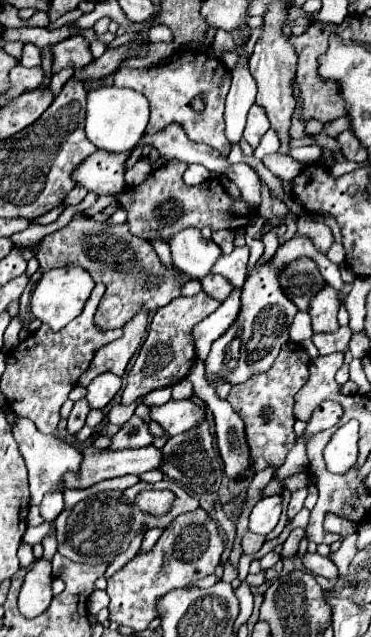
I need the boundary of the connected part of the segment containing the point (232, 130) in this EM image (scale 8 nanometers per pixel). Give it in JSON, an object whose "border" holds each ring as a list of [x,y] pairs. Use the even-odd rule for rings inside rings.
{"border":[[[241,54],[237,68],[233,68],[231,72],[233,72],[233,84],[225,102],[225,134],[231,142],[239,142],[243,136],[249,106],[255,104],[257,86],[255,86],[255,78],[247,68],[245,54]]]}

